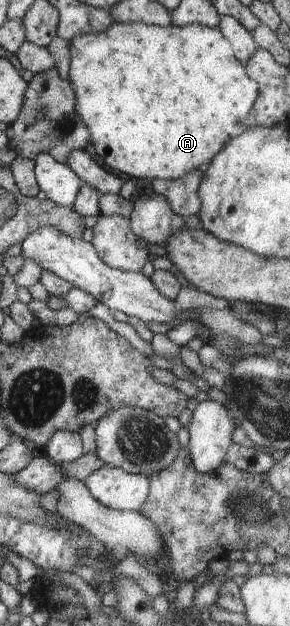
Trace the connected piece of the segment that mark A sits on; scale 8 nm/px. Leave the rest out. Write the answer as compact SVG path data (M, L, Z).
M115 22L109 30L103 33L87 33L70 41L70 84L73 85L77 93L77 111L79 116L86 121L87 128L90 129L90 142L97 157L103 160L103 165L122 173L126 179L136 181L136 179L161 179L171 180L183 178L183 175L190 174L197 165L209 163L227 143L227 139L239 135L245 131L245 127L239 125L239 115L247 115L249 109L253 107L257 95L259 95L259 85L249 79L246 67L239 62L233 54L231 41L221 34L218 27L211 28L199 24L187 26L157 27L157 25L145 25L145 23L117 23Z

